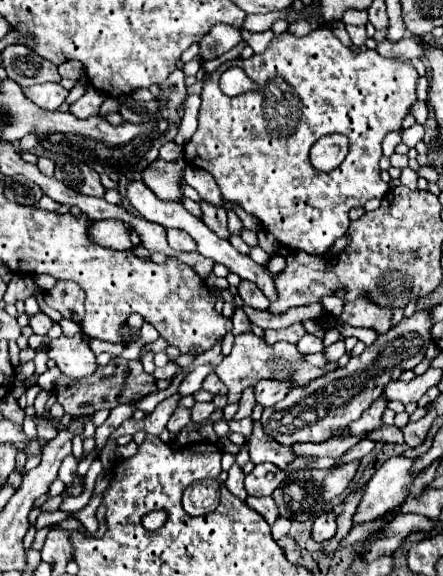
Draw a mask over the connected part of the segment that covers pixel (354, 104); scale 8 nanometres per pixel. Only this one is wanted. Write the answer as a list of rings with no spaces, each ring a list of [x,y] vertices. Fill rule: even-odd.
[[[318,27],[316,31],[312,31],[310,35],[306,37],[294,37],[290,35],[288,31],[286,33],[280,33],[280,35],[274,35],[274,39],[270,41],[268,49],[266,49],[262,55],[252,55],[248,59],[232,59],[232,61],[226,61],[222,63],[214,73],[210,73],[210,77],[204,81],[204,87],[202,87],[202,105],[200,105],[200,111],[198,111],[198,129],[194,133],[194,137],[184,145],[184,155],[186,155],[186,161],[200,167],[200,169],[206,169],[208,173],[214,175],[220,191],[222,191],[222,197],[226,201],[234,201],[238,205],[242,205],[242,209],[254,217],[258,217],[262,223],[264,223],[264,229],[270,231],[278,241],[280,245],[284,247],[290,247],[292,251],[306,251],[306,253],[312,253],[312,255],[324,255],[330,251],[330,247],[334,245],[334,241],[338,237],[342,237],[348,227],[350,227],[350,209],[352,207],[364,207],[364,203],[368,199],[382,199],[384,193],[388,193],[390,185],[384,183],[380,179],[380,167],[378,167],[378,161],[382,157],[382,141],[388,133],[392,131],[402,131],[402,121],[404,117],[410,113],[410,107],[416,103],[416,81],[418,81],[418,71],[414,69],[412,61],[408,59],[400,59],[400,57],[382,57],[376,49],[364,49],[360,51],[360,55],[356,55],[354,51],[350,51],[348,47],[344,47],[336,37],[334,33],[328,29],[328,27]],[[230,67],[240,67],[244,69],[244,73],[254,81],[258,83],[258,91],[248,91],[248,93],[242,93],[242,95],[236,95],[236,97],[228,97],[220,91],[218,87],[218,79],[220,75],[230,69]],[[332,133],[340,133],[340,135],[346,135],[348,141],[350,141],[350,149],[348,149],[348,155],[346,159],[342,161],[340,167],[324,173],[324,171],[318,171],[312,167],[310,163],[310,147],[324,135],[332,135]]]

